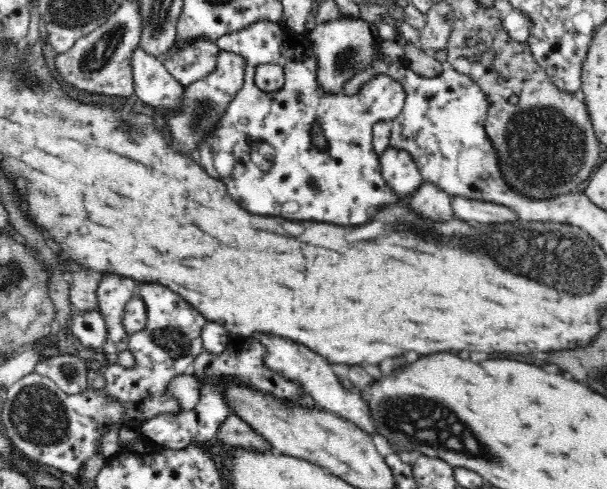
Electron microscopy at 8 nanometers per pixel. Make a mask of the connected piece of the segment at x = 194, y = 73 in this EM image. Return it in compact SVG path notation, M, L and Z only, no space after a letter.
M194 41L178 53L168 53L162 60L169 75L183 87L204 80L216 67L217 43Z

